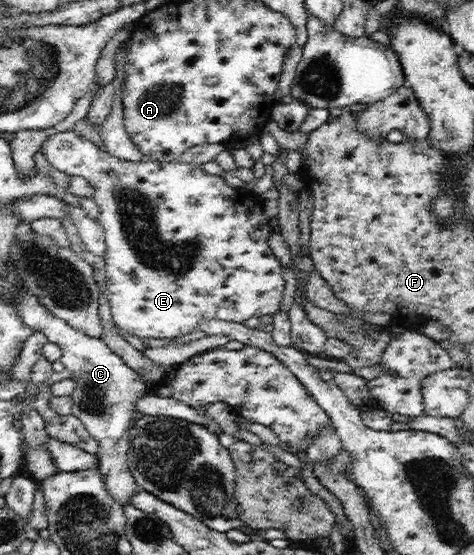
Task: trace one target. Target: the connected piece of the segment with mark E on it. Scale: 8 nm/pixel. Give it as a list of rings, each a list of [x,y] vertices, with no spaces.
[[[66,130],[50,137],[43,145],[42,152],[52,167],[56,167],[56,169],[70,175],[82,176],[92,186],[93,191],[90,197],[94,199],[99,207],[100,214],[97,220],[104,230],[107,247],[105,261],[106,298],[114,321],[113,324],[120,330],[144,341],[148,341],[150,338],[173,339],[198,329],[203,320],[210,321],[215,319],[216,321],[244,324],[252,317],[272,317],[281,307],[283,292],[285,291],[285,282],[280,273],[282,263],[275,256],[270,245],[270,238],[273,234],[273,229],[269,222],[270,217],[264,213],[260,197],[255,195],[250,188],[231,187],[222,176],[206,172],[202,164],[186,163],[181,159],[171,162],[159,162],[150,158],[140,160],[120,159],[110,155],[104,149],[100,149],[100,147],[87,140],[84,136],[76,135],[74,130]]]

